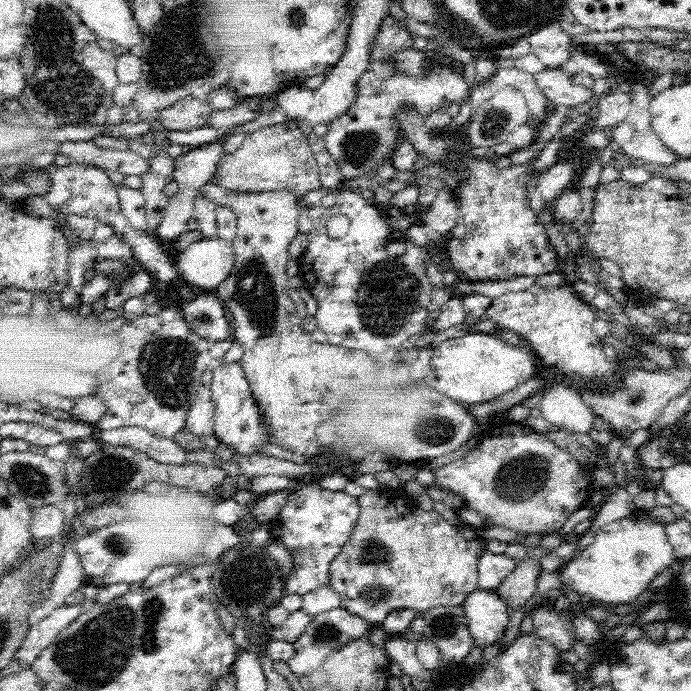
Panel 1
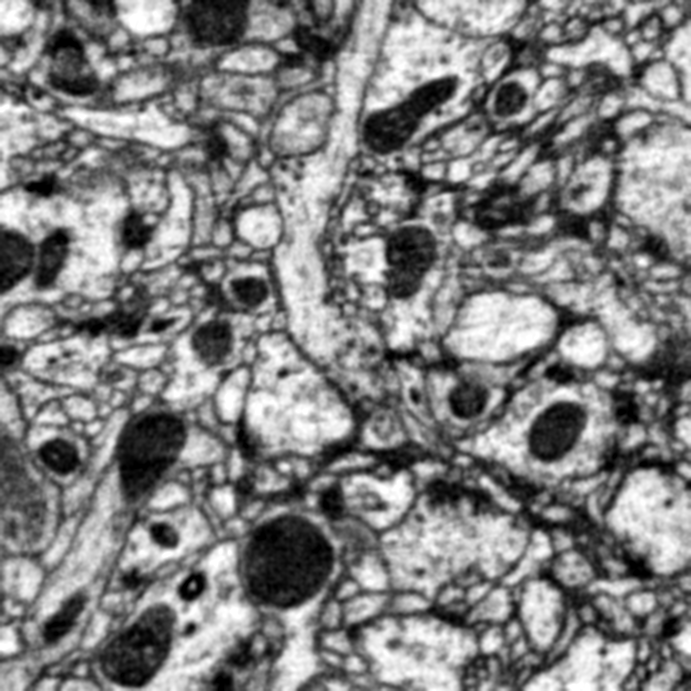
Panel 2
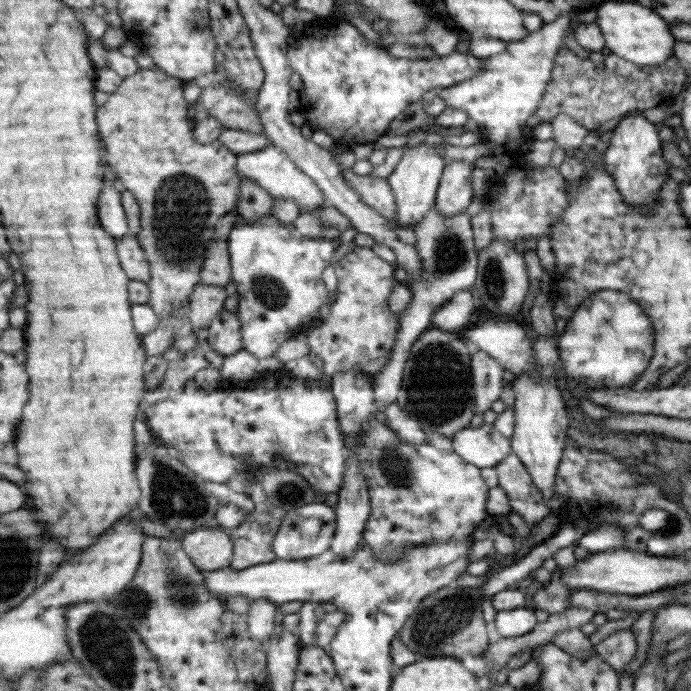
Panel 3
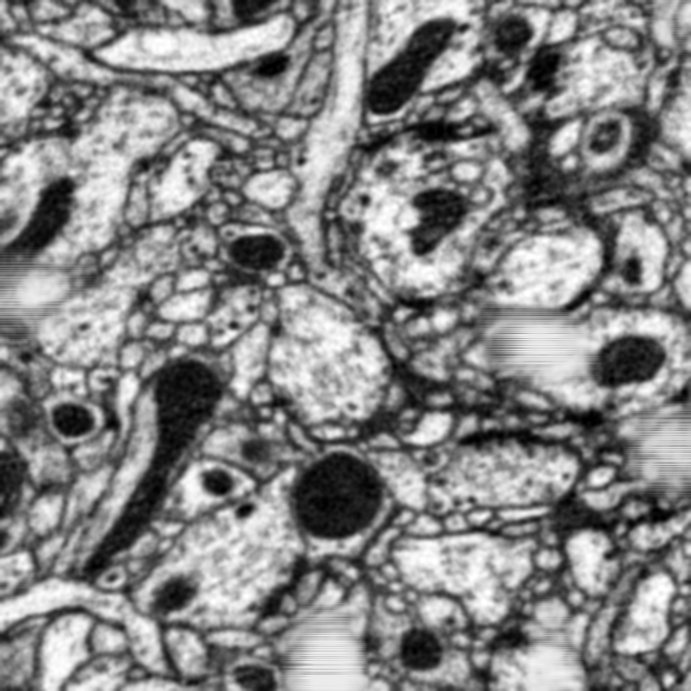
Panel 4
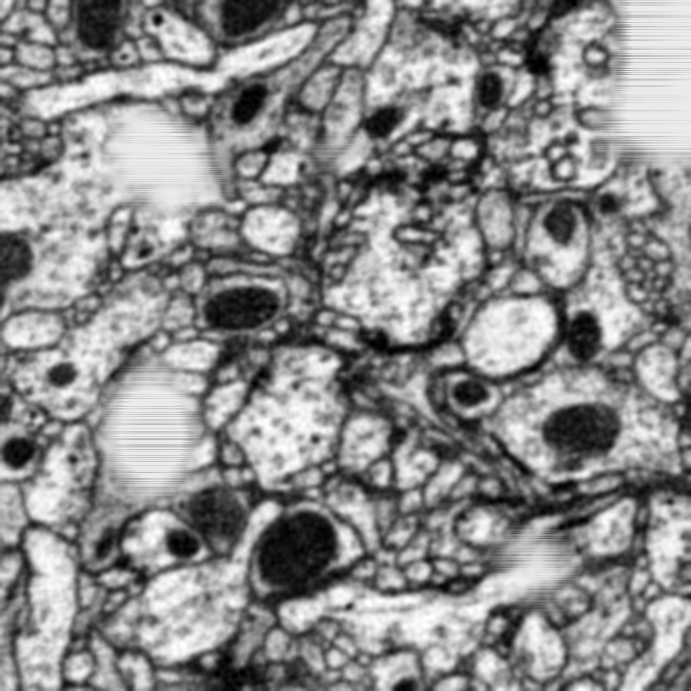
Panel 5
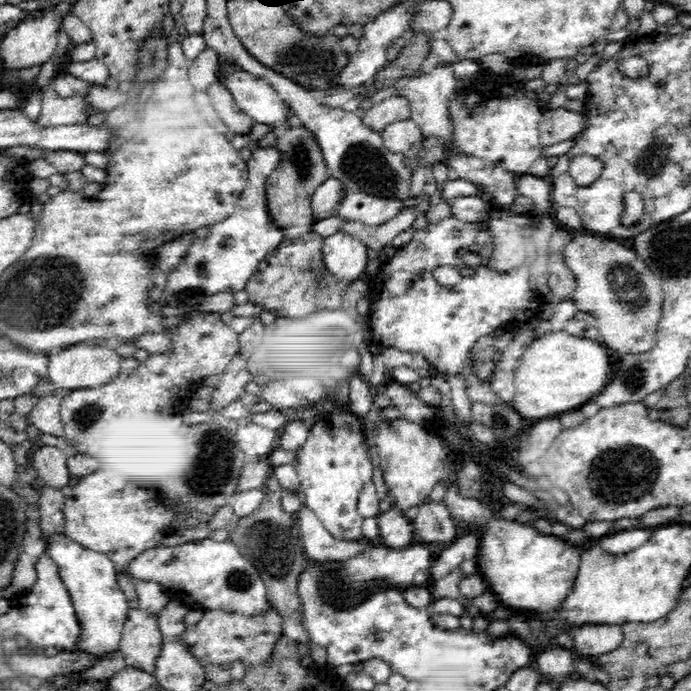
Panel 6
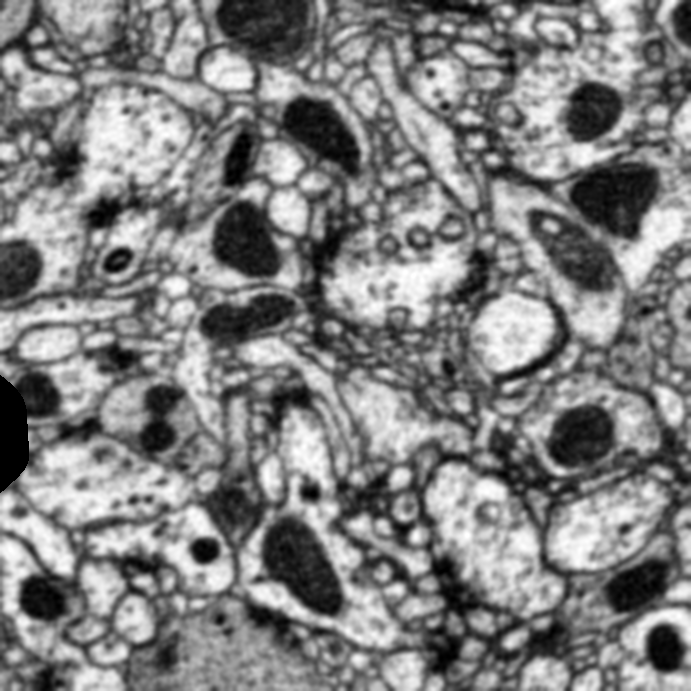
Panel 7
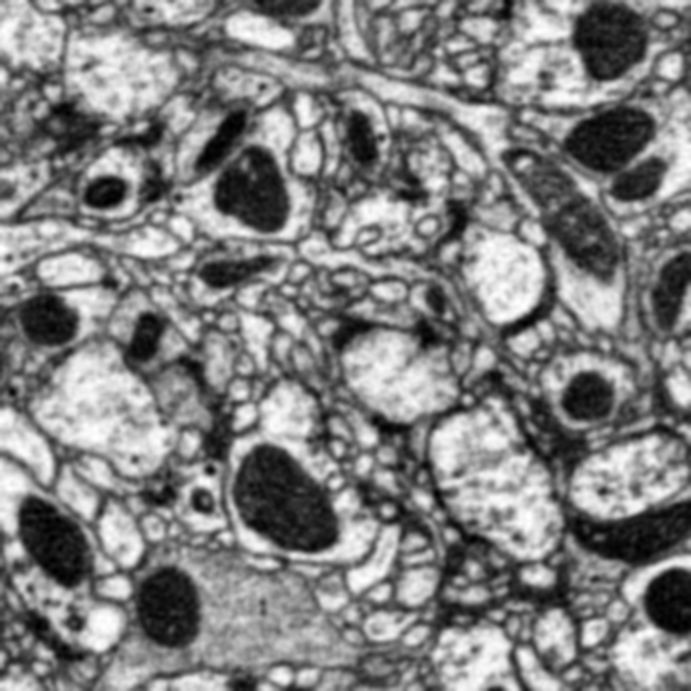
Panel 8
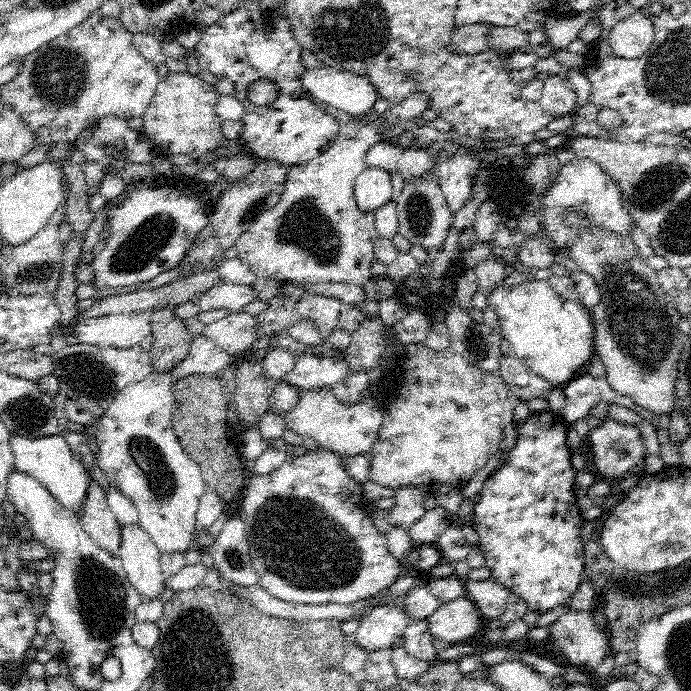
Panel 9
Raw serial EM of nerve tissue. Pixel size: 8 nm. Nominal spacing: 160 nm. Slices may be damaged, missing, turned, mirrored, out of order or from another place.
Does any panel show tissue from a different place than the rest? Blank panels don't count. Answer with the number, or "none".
3

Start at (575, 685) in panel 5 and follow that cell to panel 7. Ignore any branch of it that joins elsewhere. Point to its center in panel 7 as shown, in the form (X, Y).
(587, 686)

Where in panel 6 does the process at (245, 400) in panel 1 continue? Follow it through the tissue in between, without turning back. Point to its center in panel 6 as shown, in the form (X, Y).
(331, 464)

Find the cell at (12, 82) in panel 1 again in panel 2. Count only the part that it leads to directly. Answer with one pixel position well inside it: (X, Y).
(30, 49)

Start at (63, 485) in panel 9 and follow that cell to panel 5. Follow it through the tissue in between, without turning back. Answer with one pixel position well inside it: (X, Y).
(53, 586)

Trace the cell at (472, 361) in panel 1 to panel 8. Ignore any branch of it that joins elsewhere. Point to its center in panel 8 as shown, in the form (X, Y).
(506, 276)

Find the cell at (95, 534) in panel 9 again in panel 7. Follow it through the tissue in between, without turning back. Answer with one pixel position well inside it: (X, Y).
(103, 582)

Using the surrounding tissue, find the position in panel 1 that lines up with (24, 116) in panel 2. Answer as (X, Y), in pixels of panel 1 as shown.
(1, 124)

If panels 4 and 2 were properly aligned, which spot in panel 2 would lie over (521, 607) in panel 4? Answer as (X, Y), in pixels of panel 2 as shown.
(478, 690)

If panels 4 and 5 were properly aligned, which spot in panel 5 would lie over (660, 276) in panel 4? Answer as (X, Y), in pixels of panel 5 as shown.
(612, 349)

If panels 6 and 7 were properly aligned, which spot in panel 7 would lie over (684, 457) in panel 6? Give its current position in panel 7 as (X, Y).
(642, 415)

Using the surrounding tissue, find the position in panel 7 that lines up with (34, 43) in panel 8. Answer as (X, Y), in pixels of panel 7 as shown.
(59, 105)

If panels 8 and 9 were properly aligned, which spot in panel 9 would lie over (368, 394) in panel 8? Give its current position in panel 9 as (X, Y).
(417, 452)

